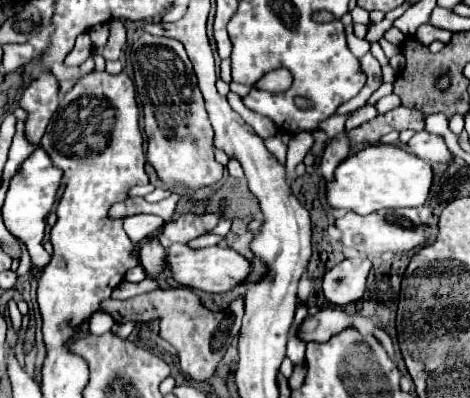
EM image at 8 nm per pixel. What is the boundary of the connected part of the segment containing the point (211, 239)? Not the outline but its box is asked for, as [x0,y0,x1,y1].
[189,233,223,247]

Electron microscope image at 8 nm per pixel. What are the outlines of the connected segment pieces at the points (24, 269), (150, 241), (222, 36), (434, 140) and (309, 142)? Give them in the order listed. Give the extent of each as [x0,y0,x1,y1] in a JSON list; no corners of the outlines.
[[16,238,31,277],[141,223,165,275],[213,29,231,59],[405,131,453,163],[286,132,314,180]]

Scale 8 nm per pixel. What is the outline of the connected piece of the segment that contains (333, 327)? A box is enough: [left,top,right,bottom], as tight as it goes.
[297,309,353,341]

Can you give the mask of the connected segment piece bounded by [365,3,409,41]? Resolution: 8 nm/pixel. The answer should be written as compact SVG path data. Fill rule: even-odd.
M403 3L401 7L397 7L397 9L393 9L393 11L389 11L387 15L385 15L385 19L383 21L379 21L379 23L373 23L373 25L369 25L369 33L367 33L367 41L377 41L377 39L381 39L383 37L383 33L393 25L393 21L399 17L399 15L403 15L405 11L407 11L407 3Z

